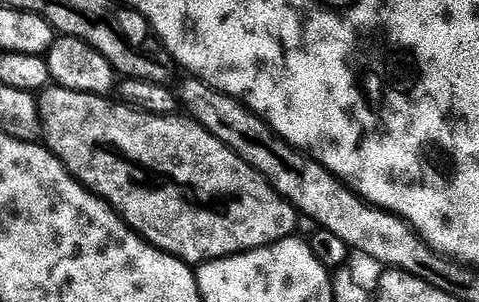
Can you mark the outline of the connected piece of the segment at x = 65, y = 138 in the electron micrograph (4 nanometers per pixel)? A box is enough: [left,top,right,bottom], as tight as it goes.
[39,89,299,264]

